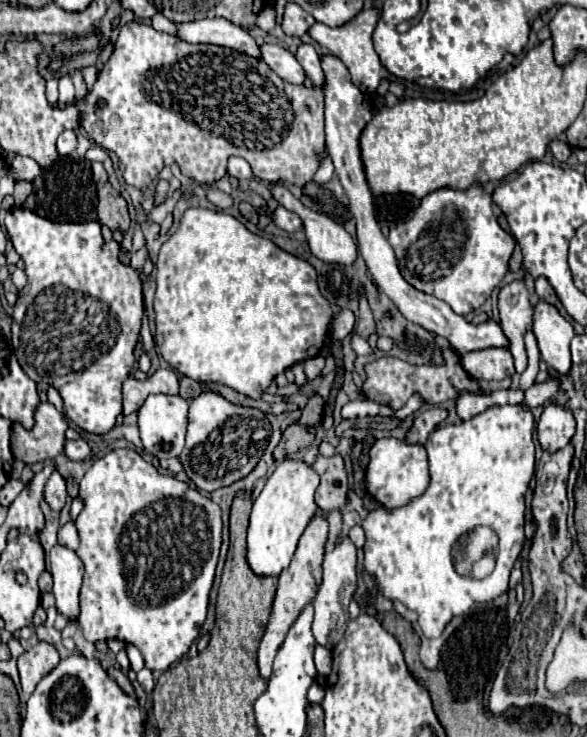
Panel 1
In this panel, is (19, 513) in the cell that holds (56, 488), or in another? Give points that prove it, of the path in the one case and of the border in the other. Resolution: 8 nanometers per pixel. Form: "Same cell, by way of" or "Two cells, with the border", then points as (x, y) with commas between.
Two cells, with the border (43, 500), (44, 487), (46, 486), (46, 483), (48, 482), (50, 475), (52, 475), (54, 471), (57, 471)

